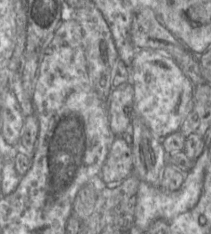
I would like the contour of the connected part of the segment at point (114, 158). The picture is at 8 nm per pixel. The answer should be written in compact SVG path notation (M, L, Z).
M117 136L109 148L100 177L106 184L118 184L131 174L133 161L130 143L125 136Z

